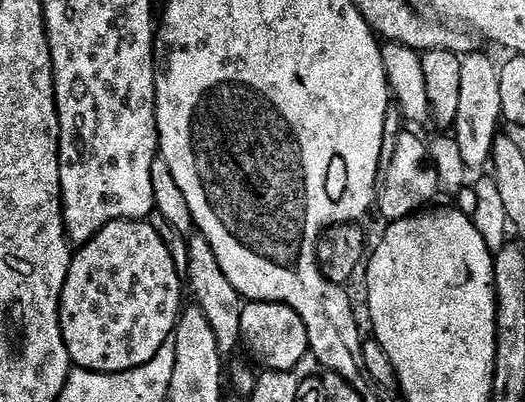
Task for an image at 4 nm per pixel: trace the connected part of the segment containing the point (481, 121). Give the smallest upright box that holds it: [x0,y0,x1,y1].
[451,52,503,172]

